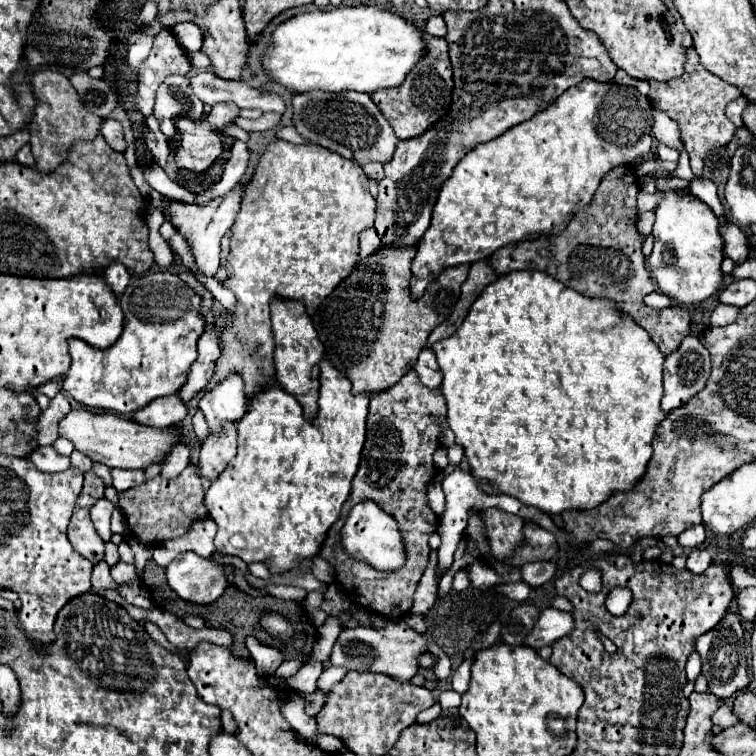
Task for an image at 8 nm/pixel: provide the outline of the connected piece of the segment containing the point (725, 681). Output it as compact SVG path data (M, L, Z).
M728 612L718 626L714 626L708 634L700 636L696 640L696 650L702 656L702 674L708 680L708 690L716 694L718 698L726 700L734 696L738 690L748 686L748 664L746 664L746 642L744 642L744 630L740 620L736 620L736 614Z

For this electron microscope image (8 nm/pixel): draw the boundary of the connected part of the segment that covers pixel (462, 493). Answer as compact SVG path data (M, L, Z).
M454 470L450 476L444 478L442 488L444 488L444 494L446 494L446 510L444 510L444 514L440 516L440 524L438 524L438 534L440 534L440 538L442 538L442 544L440 544L440 548L438 548L438 574L444 574L444 572L452 566L452 556L454 556L454 552L456 552L456 548L458 548L458 542L460 542L464 530L466 530L466 524L468 524L468 508L472 508L472 506L474 506L476 510L486 510L486 508L498 506L498 508L508 510L508 512L512 512L512 514L518 514L518 516L522 516L522 518L532 518L532 520L538 522L544 530L556 534L560 540L566 538L566 532L564 532L562 528L558 528L558 526L554 524L554 520L548 518L548 514L544 514L544 512L540 512L540 510L536 510L536 508L532 508L532 506L528 508L528 506L524 506L520 500L516 500L516 498L512 498L512 496L508 496L508 494L504 494L504 496L502 496L502 494L494 494L494 496L484 494L482 490L476 488L474 478L472 478L468 472Z

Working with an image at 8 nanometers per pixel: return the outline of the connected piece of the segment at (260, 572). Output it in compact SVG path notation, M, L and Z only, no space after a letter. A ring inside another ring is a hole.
M252 562L252 564L248 564L248 570L256 576L256 578L262 578L262 580L270 580L272 578L272 572L268 570L268 566L262 562Z

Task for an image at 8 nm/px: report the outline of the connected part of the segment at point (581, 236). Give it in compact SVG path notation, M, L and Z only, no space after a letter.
M616 166L602 178L592 202L570 220L566 230L556 236L540 236L536 240L508 244L496 250L496 254L488 258L488 264L496 270L496 274L526 268L542 270L580 294L616 300L618 308L630 314L658 344L660 352L668 356L690 332L690 314L680 306L654 310L642 302L644 296L654 292L656 286L646 270L642 254L644 236L638 232L638 192L640 186L630 166Z

